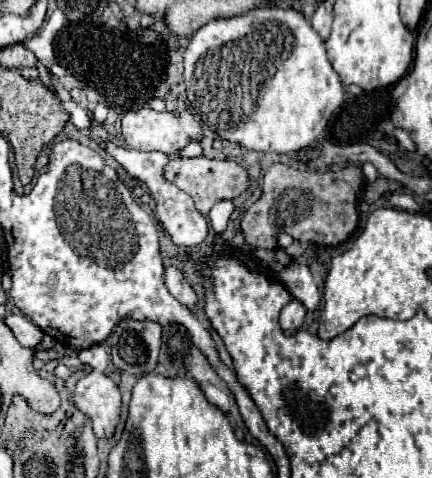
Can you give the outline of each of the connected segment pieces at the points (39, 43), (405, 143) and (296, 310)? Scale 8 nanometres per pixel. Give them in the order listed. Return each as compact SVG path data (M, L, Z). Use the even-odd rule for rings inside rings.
M56 8L54 14L50 16L50 20L42 26L42 30L40 30L32 40L26 40L26 42L24 42L24 46L26 46L28 50L32 50L32 52L36 54L36 58L38 58L46 68L50 66L50 62L52 62L52 58L54 58L52 40L54 40L56 32L58 32L64 24L66 24L66 14L64 14L60 8Z
M396 128L396 130L394 130L394 136L396 136L398 144L400 144L402 148L406 148L408 152L414 152L414 150L416 150L416 144L414 144L414 140L410 138L410 134L408 134L406 130L402 130L402 128Z
M292 300L290 304L286 304L280 312L280 326L282 330L292 330L290 334L300 330L304 320L306 320L306 308L298 300Z

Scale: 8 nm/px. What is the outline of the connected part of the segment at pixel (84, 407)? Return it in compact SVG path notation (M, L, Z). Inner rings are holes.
M90 372L80 378L74 390L76 408L92 422L98 438L110 438L120 420L120 390L102 372Z

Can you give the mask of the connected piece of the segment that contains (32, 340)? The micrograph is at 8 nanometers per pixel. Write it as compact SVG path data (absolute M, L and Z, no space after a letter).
M8 314L8 316L4 318L4 322L6 322L6 326L14 332L16 340L18 340L24 348L38 348L38 346L42 344L44 332L42 332L36 324L32 324L28 318L18 316L18 314Z

